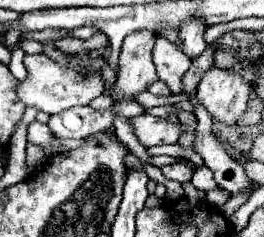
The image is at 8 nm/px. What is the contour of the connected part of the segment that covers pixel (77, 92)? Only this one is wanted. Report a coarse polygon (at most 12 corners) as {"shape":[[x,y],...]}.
{"shape":[[26,54],[18,98],[46,114],[104,94],[102,56]]}

